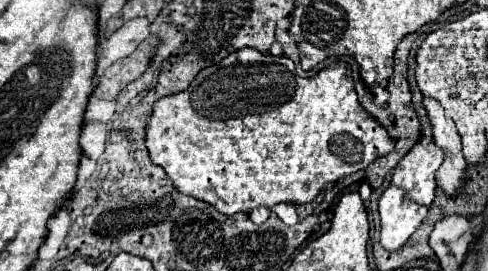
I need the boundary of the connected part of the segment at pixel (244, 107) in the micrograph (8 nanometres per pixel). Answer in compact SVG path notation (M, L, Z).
M242 48L238 52L232 52L230 56L226 56L220 64L204 68L198 72L198 76L192 80L192 84L174 96L164 96L154 104L152 110L152 118L148 122L146 128L146 148L150 154L150 160L164 168L164 172L168 174L168 178L174 182L174 188L186 196L198 198L202 202L212 204L216 210L220 210L222 214L234 216L236 212L250 212L258 206L266 206L272 208L280 202L292 202L292 204L304 204L304 202L312 202L320 190L330 184L340 180L342 176L354 174L358 170L364 170L370 162L374 162L376 158L388 154L394 150L394 140L388 136L388 132L374 120L370 118L370 114L366 114L366 110L362 110L362 106L358 104L356 98L356 90L354 90L354 82L352 82L352 74L346 62L336 62L330 64L328 68L320 70L314 78L300 78L294 70L294 62L286 56L272 56L272 54L262 54L254 48Z

